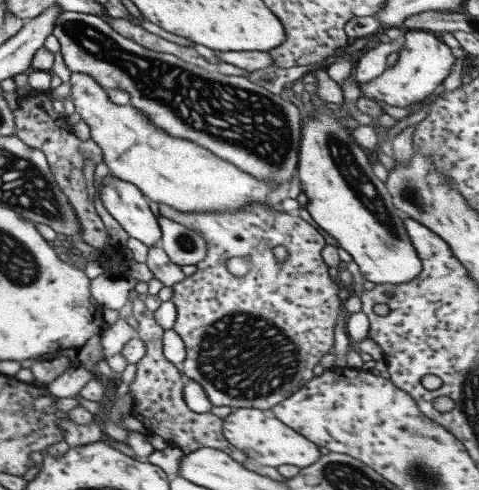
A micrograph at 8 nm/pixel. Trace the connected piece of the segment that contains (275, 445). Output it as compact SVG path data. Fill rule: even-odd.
M234 408L223 421L223 436L236 449L243 451L248 457L252 457L267 467L279 467L280 465L296 465L306 468L315 463L321 457L321 451L313 441L309 441L303 435L296 433L287 427L278 418L268 419L263 410L255 408Z

